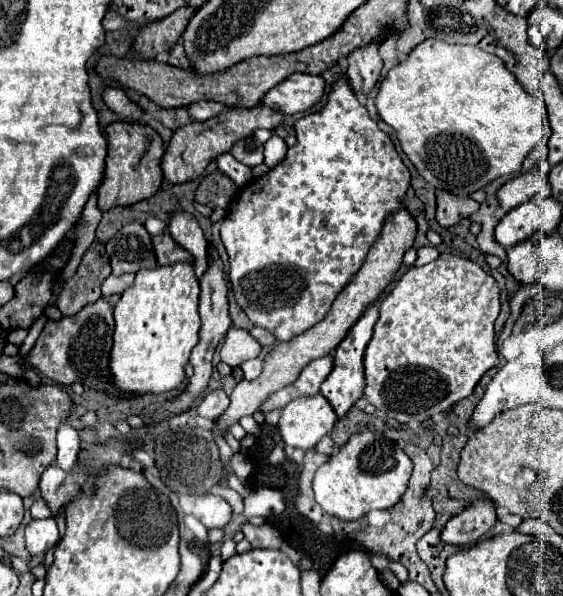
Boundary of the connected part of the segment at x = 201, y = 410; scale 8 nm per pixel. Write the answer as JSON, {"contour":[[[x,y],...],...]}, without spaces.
{"contour":[[[216,389],[216,391],[208,391],[204,395],[204,399],[198,403],[196,407],[196,413],[200,417],[206,417],[206,419],[216,419],[218,415],[222,415],[222,411],[230,405],[230,399],[228,395],[222,391],[222,389]]]}

